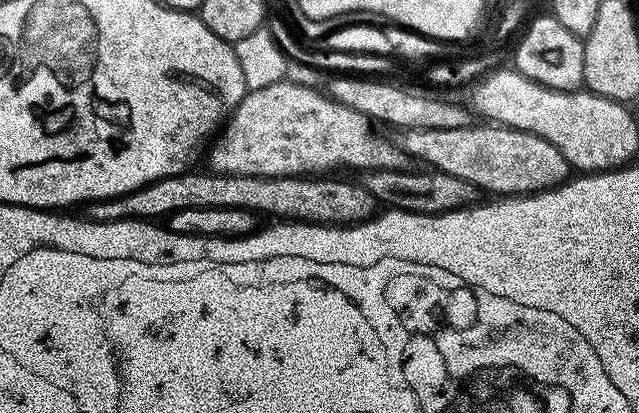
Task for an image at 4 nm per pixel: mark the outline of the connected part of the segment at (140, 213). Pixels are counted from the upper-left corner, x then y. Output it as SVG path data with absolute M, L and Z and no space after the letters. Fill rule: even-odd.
M186 172L167 176L163 180L155 180L135 192L127 192L118 198L104 198L98 202L90 201L84 207L83 214L90 222L124 222L126 220L161 220L171 212L179 212L183 208L247 208L256 210L258 215L270 214L273 220L290 222L312 222L314 226L340 226L364 222L366 218L378 213L379 203L371 192L360 181L344 182L341 176L294 176L291 178L256 178L255 176L239 176L238 174L193 174Z

